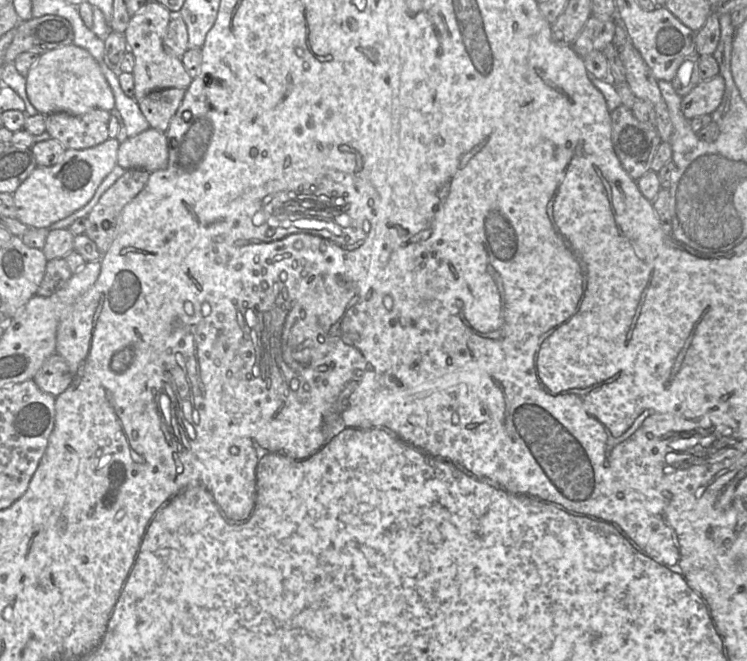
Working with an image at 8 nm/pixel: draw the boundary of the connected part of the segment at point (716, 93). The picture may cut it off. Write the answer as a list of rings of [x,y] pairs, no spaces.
[[[716,75],[694,87],[682,97],[681,110],[687,119],[711,115],[720,105],[725,92],[723,77]]]

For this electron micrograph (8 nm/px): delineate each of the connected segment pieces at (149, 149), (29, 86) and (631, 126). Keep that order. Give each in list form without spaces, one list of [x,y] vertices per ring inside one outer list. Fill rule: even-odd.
[[[152,127],[120,143],[117,165],[150,173],[166,167],[169,158],[165,131]]]
[[[74,44],[47,51],[32,65],[26,78],[26,93],[39,114],[64,112],[83,115],[94,109],[112,112],[115,108],[113,91],[101,65],[84,48]]]
[[[620,106],[611,111],[611,139],[614,152],[634,181],[651,171],[651,163],[662,143],[656,127],[639,121],[632,109]]]

